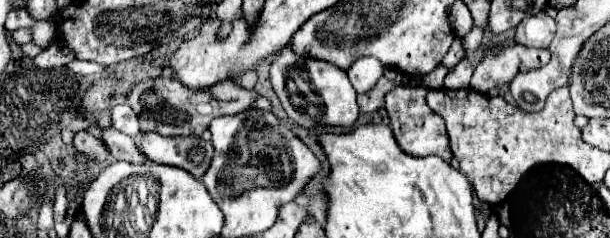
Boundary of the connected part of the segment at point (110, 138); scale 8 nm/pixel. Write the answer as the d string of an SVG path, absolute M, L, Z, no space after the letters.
M100 127L100 141L108 147L112 157L116 161L128 161L128 163L146 163L146 157L138 153L136 143L132 137L120 133L114 127Z

